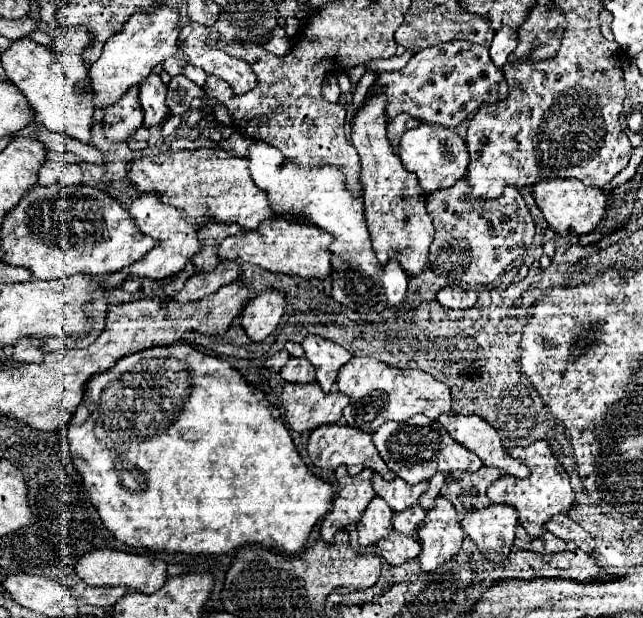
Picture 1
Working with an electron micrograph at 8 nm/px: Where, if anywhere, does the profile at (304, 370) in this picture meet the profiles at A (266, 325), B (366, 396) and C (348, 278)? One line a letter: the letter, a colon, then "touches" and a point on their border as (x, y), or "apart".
A: apart
B: apart
C: apart

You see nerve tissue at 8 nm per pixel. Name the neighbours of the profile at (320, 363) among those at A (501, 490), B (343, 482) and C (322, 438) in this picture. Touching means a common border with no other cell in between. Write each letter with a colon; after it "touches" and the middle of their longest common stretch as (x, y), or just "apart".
A: apart
B: apart
C: apart

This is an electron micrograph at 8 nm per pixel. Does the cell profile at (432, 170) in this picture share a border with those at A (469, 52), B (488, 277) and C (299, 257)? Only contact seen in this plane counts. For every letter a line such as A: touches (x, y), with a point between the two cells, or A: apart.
A: touches (437, 124)
B: touches (445, 188)
C: apart

